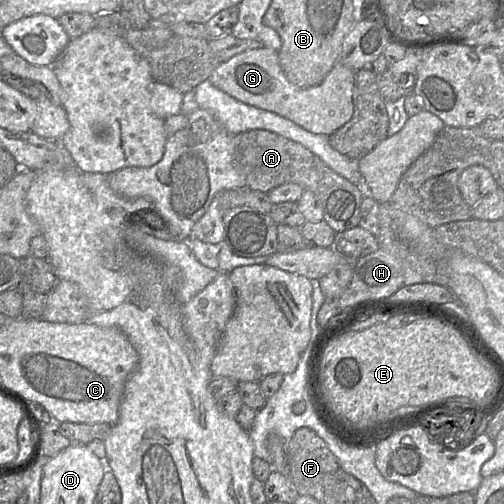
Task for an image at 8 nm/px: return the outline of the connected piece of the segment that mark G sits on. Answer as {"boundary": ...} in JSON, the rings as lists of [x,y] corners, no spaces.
{"boundary":[[[262,47],[246,50],[220,63],[209,80],[214,87],[244,104],[273,112],[311,133],[330,135],[352,117],[354,73],[338,62],[319,85],[300,88],[285,76],[278,51]]]}

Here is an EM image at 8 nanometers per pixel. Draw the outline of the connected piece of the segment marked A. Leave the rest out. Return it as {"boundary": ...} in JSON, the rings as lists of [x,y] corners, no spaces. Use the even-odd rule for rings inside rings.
{"boundary":[[[251,130],[235,135],[237,146],[238,168],[246,178],[247,188],[253,191],[267,193],[271,189],[287,183],[295,183],[305,190],[312,191],[320,201],[325,221],[336,233],[352,229],[359,225],[361,202],[366,194],[361,187],[351,183],[328,167],[317,155],[301,144],[286,139],[266,130]]]}

